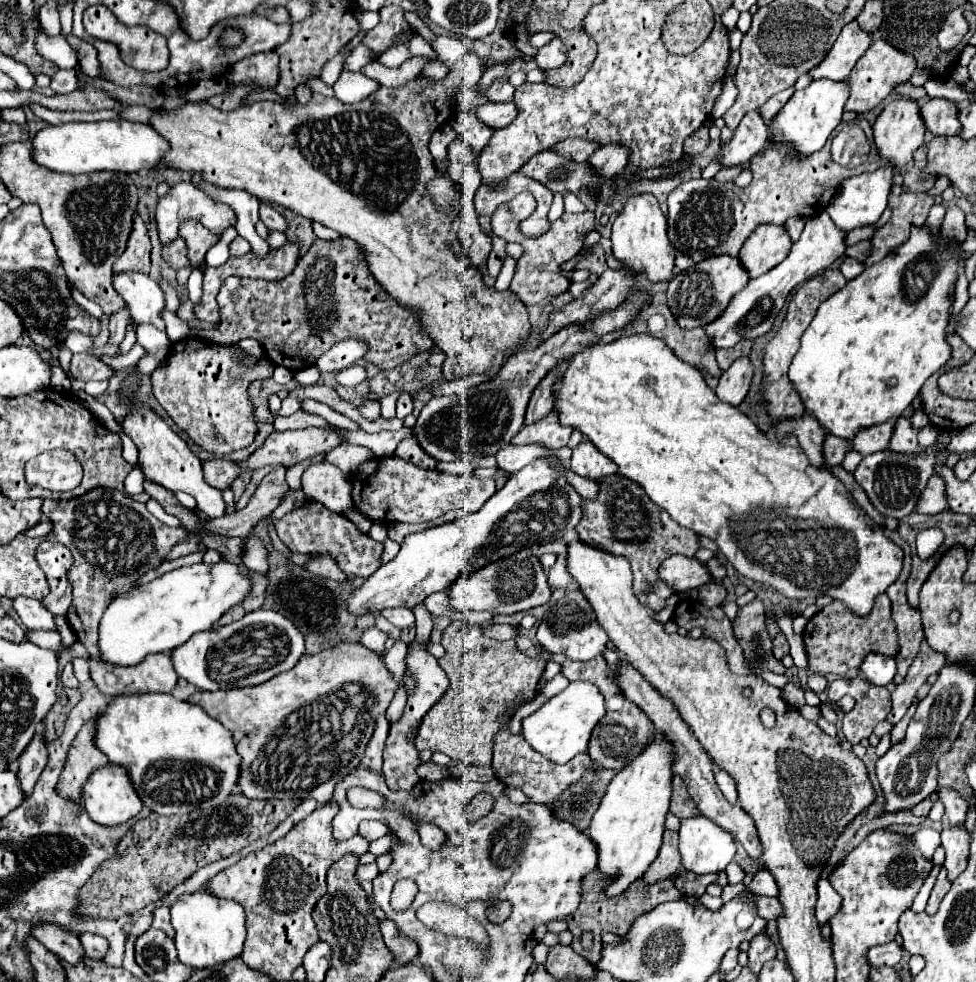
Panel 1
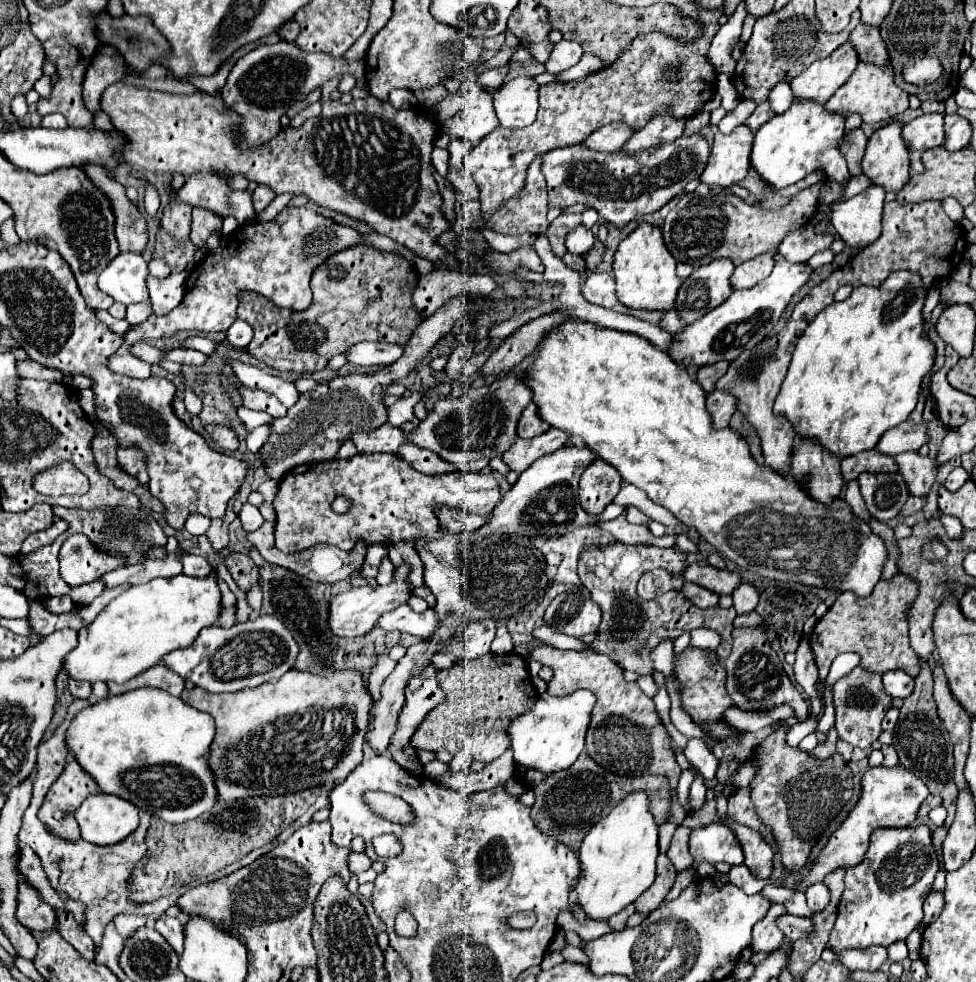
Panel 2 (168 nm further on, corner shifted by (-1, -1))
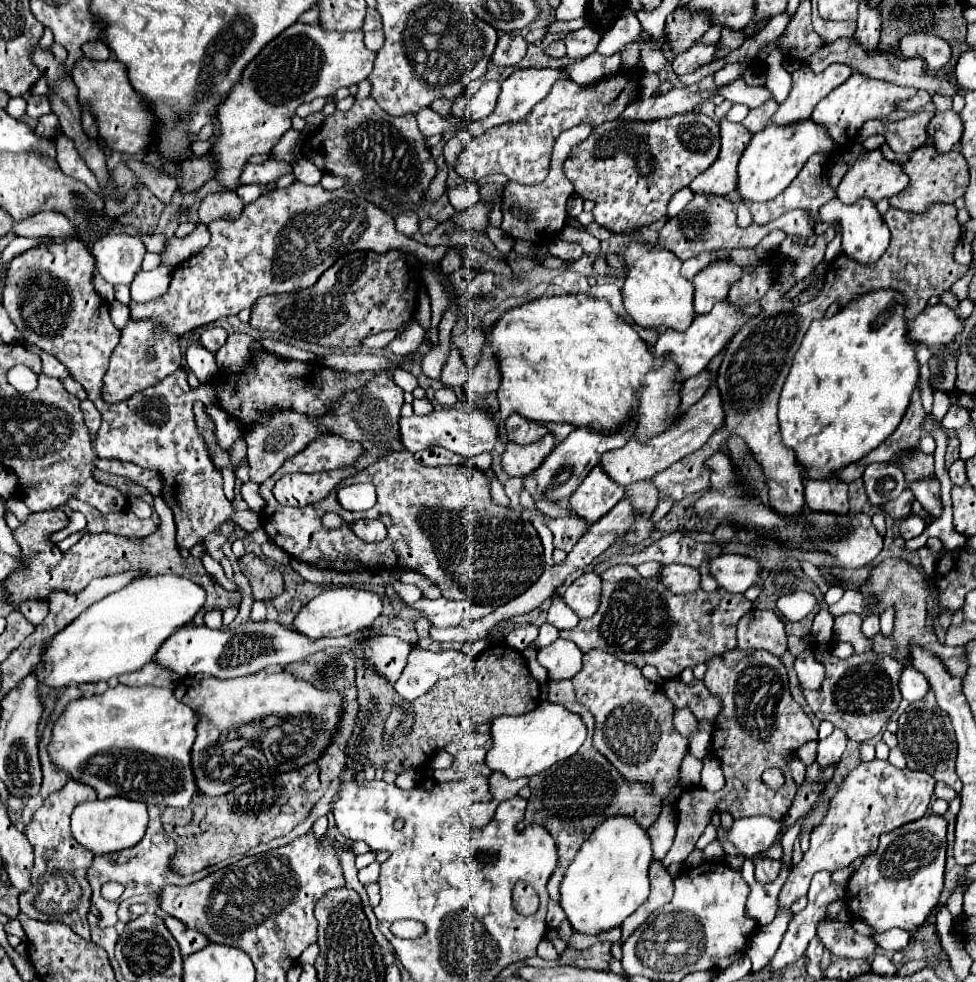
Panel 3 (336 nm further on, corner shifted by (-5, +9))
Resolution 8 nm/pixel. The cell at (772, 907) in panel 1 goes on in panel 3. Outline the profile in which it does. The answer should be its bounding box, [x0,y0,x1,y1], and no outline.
[817,921,877,959]

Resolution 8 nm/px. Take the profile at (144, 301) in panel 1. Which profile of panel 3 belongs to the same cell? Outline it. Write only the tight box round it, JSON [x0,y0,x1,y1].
[93,235,145,285]

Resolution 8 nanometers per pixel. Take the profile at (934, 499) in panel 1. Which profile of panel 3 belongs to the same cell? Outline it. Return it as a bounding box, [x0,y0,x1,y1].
[883,489,915,519]

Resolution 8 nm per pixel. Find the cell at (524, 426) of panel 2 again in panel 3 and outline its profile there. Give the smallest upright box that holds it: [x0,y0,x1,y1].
[505,415,547,445]

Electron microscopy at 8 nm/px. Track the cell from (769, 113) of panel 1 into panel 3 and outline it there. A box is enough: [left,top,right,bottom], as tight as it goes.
[743,101,779,133]

